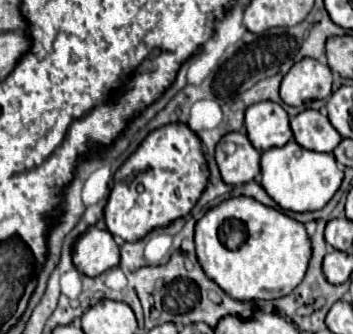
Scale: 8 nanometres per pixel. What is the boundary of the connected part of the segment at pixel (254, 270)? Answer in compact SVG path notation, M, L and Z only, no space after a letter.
M229 198L195 224L195 252L203 272L233 300L277 300L305 276L311 242L305 226L253 198Z

